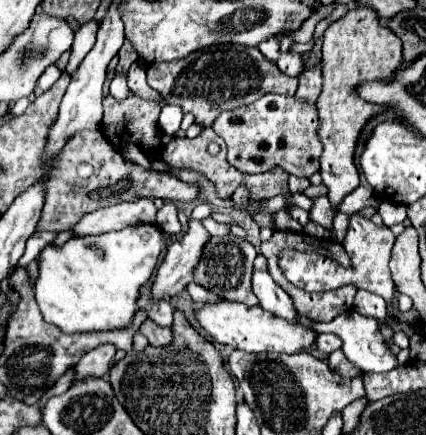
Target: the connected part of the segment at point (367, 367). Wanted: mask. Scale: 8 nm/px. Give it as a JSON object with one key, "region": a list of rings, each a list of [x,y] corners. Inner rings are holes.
{"region":[[[345,312],[341,316],[337,316],[333,322],[329,324],[309,324],[315,330],[331,330],[333,334],[337,334],[343,340],[343,354],[347,356],[347,360],[359,368],[361,372],[389,372],[391,368],[397,366],[397,358],[389,352],[389,346],[385,344],[381,332],[379,332],[379,320],[369,318],[369,316],[361,316],[359,312]]]}

